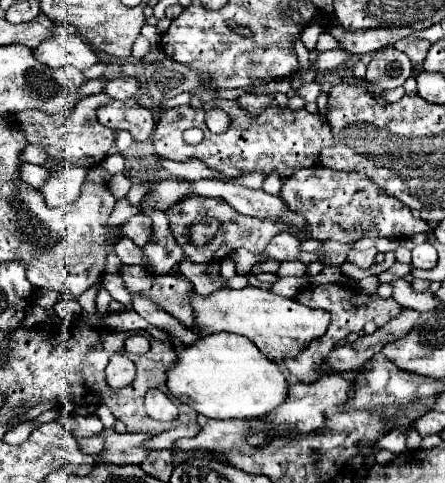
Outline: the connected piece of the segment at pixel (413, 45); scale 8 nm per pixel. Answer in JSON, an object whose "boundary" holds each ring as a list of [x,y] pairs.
{"boundary":[[[405,37],[405,39],[397,41],[393,47],[403,51],[411,59],[413,65],[421,65],[425,59],[425,53],[427,53],[427,41],[415,39],[415,37]]]}

